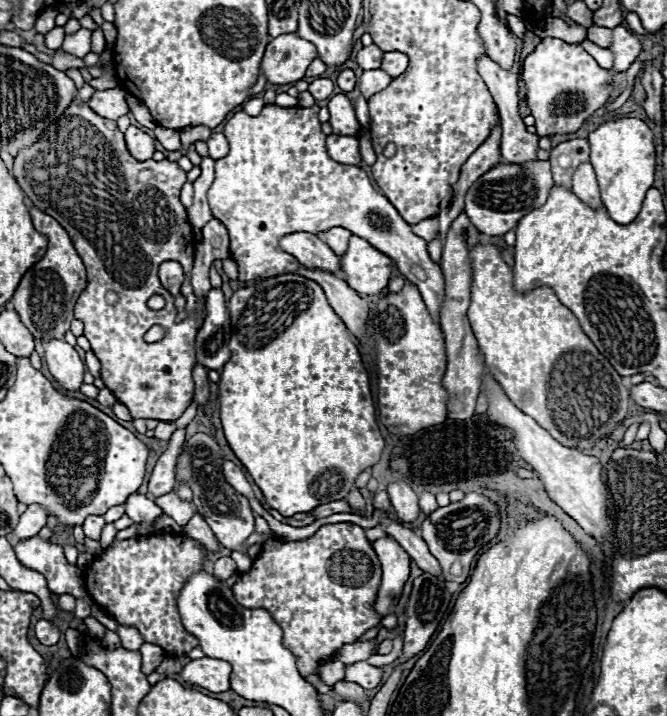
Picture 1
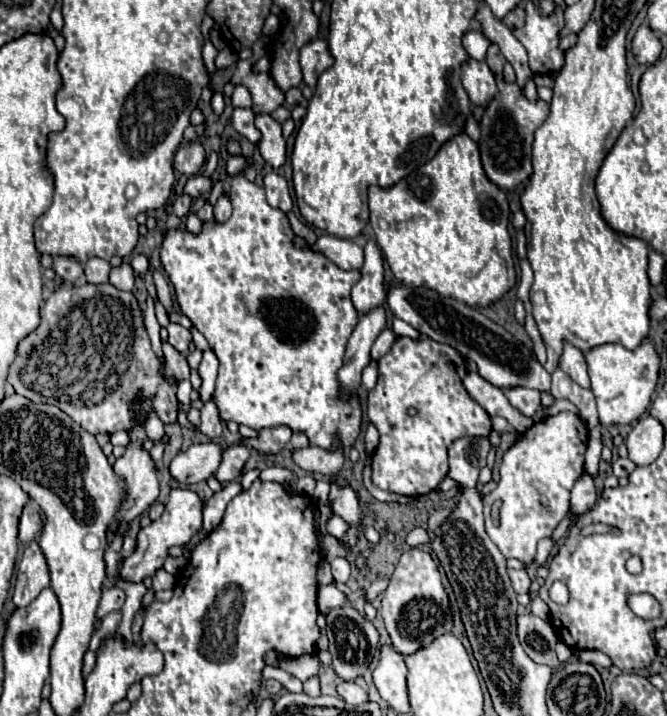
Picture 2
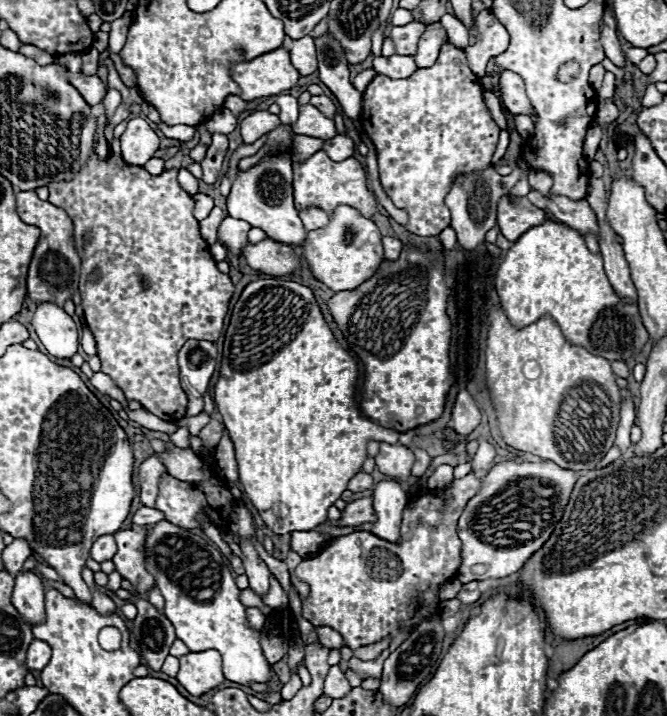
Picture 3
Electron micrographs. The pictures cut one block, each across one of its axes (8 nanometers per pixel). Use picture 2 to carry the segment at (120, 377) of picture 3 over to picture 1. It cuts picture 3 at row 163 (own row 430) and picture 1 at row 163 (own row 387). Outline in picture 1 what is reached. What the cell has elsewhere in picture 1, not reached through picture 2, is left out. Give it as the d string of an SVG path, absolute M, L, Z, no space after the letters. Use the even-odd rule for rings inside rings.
M76 96L64 110L64 114L56 120L54 128L46 128L32 148L22 148L18 156L14 156L12 174L26 196L32 200L32 204L44 214L56 218L60 226L70 234L74 248L88 270L88 286L76 302L74 316L84 322L84 336L90 340L92 352L102 362L102 380L106 388L112 390L118 402L122 402L130 410L132 418L168 422L178 420L194 396L192 366L196 358L190 342L194 342L196 338L198 324L190 318L178 320L174 296L164 290L158 280L158 266L166 260L176 260L182 264L186 280L180 288L180 294L186 298L186 312L196 310L198 298L194 296L190 286L192 256L188 256L192 230L184 206L180 204L180 190L186 182L186 172L176 162L168 160L134 160L124 144L124 134L116 128L116 122L98 116L86 102L80 104L80 98ZM108 290L114 290L118 294L116 304L106 302L104 296ZM154 294L166 298L166 306L160 312L146 306L148 298ZM154 324L160 324L166 334L162 340L148 344L144 342L144 334Z

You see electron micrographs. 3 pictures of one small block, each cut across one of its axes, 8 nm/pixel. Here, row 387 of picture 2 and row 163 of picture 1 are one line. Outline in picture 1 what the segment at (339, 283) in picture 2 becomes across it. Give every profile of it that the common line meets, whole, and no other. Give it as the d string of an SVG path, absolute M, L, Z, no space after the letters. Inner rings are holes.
M266 104L258 116L248 116L242 110L224 126L230 152L216 160L216 180L208 190L208 202L214 218L230 232L230 256L238 264L240 282L298 270L298 260L280 250L282 236L292 232L320 234L342 226L390 256L398 270L418 286L430 314L438 322L444 298L440 266L430 260L426 242L412 232L388 198L374 190L360 166L344 166L328 156L318 110L318 104L310 108ZM414 268L422 268L422 280L414 274Z

